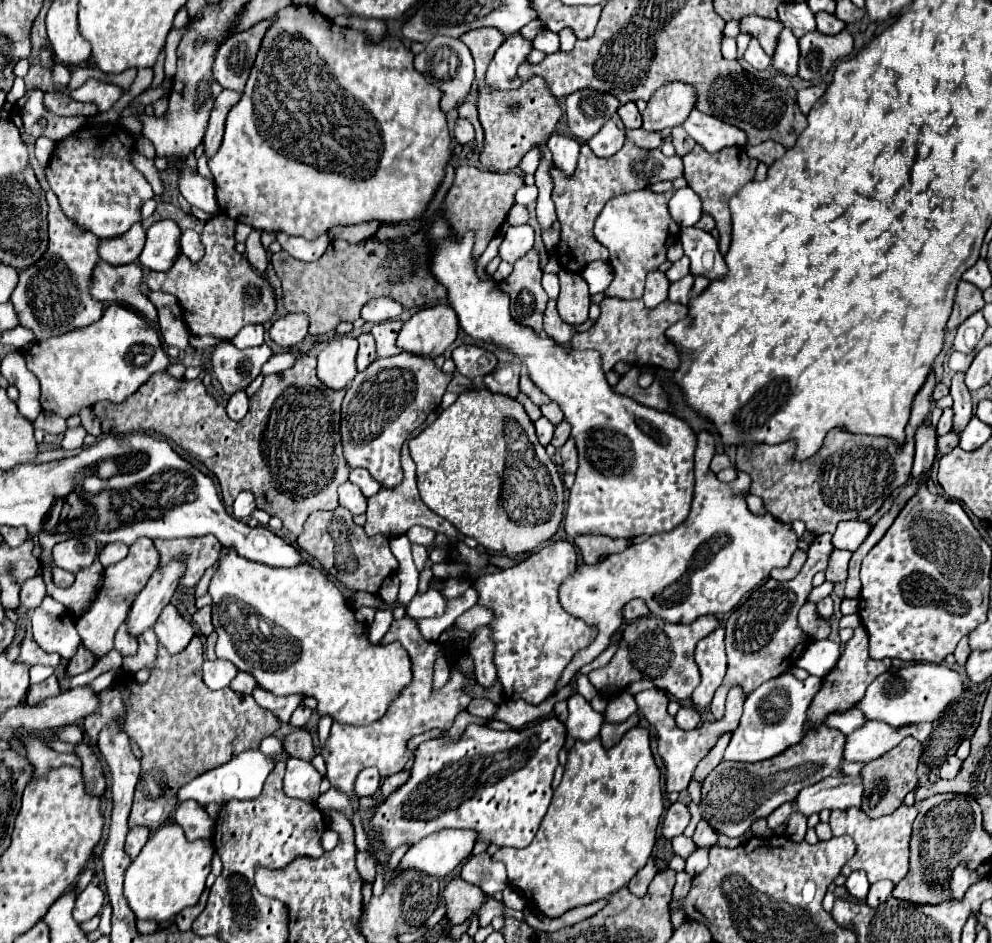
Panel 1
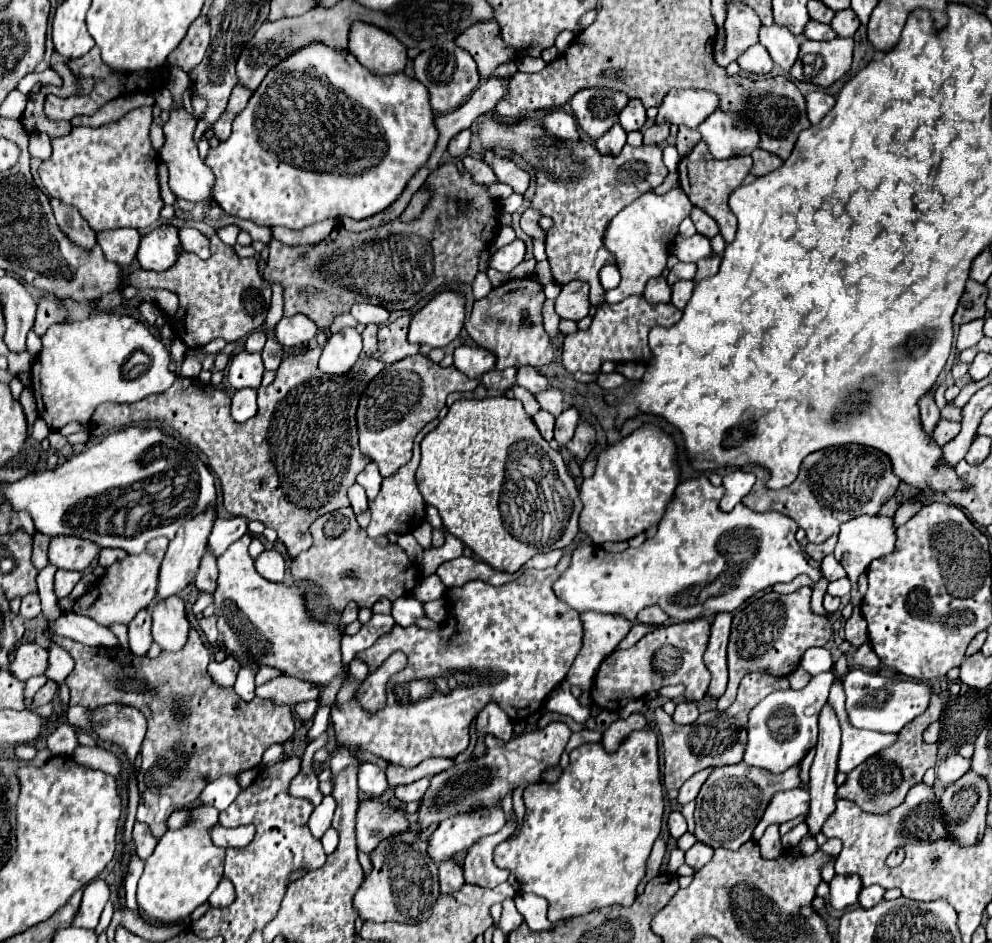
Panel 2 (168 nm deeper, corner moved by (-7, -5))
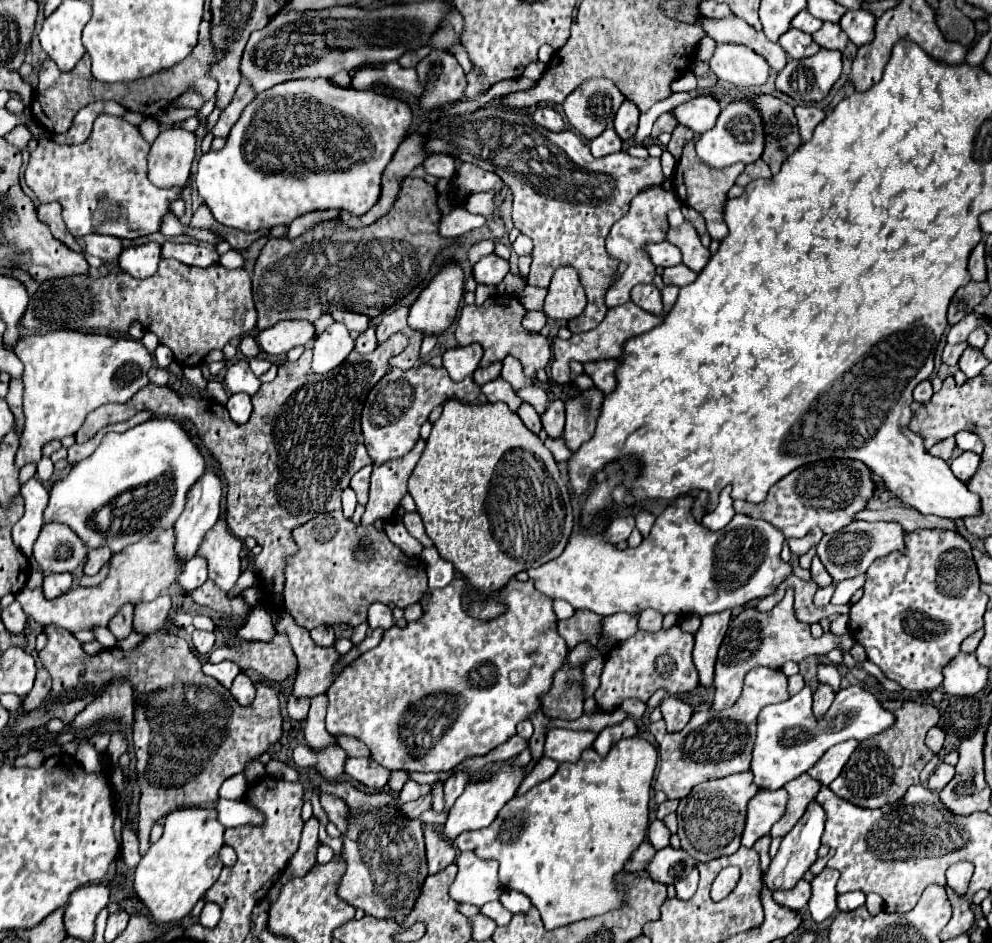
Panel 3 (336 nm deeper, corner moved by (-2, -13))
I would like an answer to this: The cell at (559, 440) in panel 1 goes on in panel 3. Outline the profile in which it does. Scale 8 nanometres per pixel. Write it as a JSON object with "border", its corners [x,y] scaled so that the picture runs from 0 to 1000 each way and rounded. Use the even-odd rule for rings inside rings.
{"border":[[[557,424],[551,435],[545,439],[545,448],[549,458],[555,464],[561,464],[568,460],[568,452],[570,452],[570,433],[568,433],[568,424]]]}

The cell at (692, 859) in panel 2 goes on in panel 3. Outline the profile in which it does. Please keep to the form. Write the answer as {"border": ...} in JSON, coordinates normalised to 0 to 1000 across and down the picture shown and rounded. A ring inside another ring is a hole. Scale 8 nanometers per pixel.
{"border":[[[699,923],[691,933],[686,933],[686,935],[680,937],[682,952],[684,954],[695,954],[701,948],[701,944],[703,944],[703,935],[705,935],[705,925]]]}

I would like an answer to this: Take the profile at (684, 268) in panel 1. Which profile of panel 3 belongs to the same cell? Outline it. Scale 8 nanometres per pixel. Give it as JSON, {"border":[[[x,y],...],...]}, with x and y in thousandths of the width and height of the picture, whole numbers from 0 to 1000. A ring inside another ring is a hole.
{"border":[[[682,280],[682,282],[676,282],[676,284],[670,284],[668,286],[668,301],[680,301],[680,303],[693,303],[701,297],[701,288],[695,286],[691,280]]]}

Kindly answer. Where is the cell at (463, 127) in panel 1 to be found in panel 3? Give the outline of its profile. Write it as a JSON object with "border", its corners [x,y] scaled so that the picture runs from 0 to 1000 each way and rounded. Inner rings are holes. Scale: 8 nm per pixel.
{"border":[[[436,163],[436,165],[430,165],[430,170],[426,170],[426,178],[430,185],[439,189],[455,189],[459,182],[459,172],[455,165]]]}

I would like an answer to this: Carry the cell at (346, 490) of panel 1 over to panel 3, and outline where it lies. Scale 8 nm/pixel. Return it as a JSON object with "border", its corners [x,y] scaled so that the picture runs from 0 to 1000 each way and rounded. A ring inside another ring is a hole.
{"border":[[[348,517],[348,520],[346,520],[346,545],[348,545],[348,549],[354,549],[358,537],[360,537],[358,522],[356,522],[354,517]]]}

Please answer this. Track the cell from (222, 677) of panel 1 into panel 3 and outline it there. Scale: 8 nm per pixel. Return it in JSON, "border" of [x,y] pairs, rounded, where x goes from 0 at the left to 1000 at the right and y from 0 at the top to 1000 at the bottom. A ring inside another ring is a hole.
{"border":[[[227,700],[227,702],[221,702],[221,704],[211,704],[211,702],[205,704],[205,713],[211,715],[211,717],[215,717],[217,721],[221,721],[227,730],[231,730],[233,723],[237,721],[237,717],[239,717],[243,710],[239,708],[239,704]]]}

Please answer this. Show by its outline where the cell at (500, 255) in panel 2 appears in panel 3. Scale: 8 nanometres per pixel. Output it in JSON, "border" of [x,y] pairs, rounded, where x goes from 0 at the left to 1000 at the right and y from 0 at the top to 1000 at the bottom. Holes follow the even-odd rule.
{"border":[[[501,269],[487,271],[479,282],[477,282],[477,295],[481,301],[491,301],[491,303],[501,303],[509,291],[513,288],[513,278],[503,274]]]}

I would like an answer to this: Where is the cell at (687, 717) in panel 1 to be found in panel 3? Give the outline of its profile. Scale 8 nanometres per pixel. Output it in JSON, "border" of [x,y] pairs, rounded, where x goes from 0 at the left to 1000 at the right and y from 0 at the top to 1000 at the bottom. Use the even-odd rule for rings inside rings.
{"border":[[[672,738],[664,747],[664,753],[674,776],[686,776],[699,757],[699,751],[684,738]]]}

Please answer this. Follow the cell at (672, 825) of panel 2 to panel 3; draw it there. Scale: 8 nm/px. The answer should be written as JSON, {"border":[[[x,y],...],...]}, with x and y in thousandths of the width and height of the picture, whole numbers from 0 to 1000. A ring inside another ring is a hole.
{"border":[[[658,870],[658,872],[654,874],[652,889],[654,889],[654,893],[658,895],[660,901],[666,901],[666,899],[674,897],[674,887],[676,887],[676,882],[672,880],[672,876],[670,876],[666,870]]]}

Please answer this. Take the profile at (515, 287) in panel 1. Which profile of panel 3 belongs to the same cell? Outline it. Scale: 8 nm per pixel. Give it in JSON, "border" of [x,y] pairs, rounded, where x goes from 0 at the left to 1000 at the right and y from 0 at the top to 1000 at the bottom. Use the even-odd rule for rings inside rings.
{"border":[[[495,314],[485,324],[467,324],[461,337],[459,358],[463,367],[471,367],[477,363],[483,363],[487,367],[487,380],[483,388],[491,388],[497,382],[507,382],[509,378],[519,378],[529,390],[537,388],[539,392],[549,390],[555,382],[555,367],[553,361],[545,354],[537,354],[525,346],[525,339],[529,335],[529,327],[521,316],[509,316],[509,314]]]}

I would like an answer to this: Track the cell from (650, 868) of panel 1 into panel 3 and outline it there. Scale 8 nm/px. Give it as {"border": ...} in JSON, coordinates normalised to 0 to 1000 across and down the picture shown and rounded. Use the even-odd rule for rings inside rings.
{"border":[[[648,893],[638,906],[636,910],[630,914],[630,923],[634,925],[646,925],[650,920],[650,916],[660,908],[660,899],[654,895],[654,893]]]}

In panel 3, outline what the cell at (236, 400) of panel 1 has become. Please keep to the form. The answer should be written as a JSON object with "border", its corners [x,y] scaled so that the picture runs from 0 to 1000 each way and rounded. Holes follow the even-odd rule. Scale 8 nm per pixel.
{"border":[[[233,418],[227,431],[233,439],[233,445],[239,450],[247,450],[253,441],[253,422],[247,418]]]}

